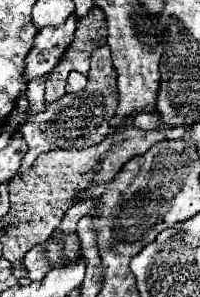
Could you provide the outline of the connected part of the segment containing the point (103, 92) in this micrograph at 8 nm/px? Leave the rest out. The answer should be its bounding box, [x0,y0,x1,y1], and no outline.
[17,45,117,175]

